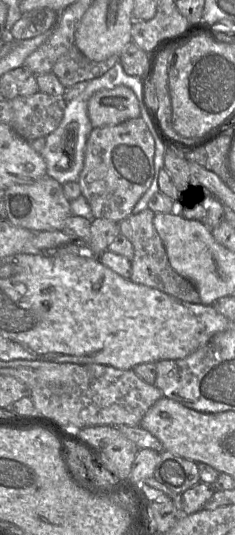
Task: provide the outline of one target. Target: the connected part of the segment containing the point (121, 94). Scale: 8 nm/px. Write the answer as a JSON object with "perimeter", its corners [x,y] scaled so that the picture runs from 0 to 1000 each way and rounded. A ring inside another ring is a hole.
{"perimeter":[[[506,159],[409,170],[370,191],[396,239],[481,236],[596,219],[587,185],[562,166]]]}

